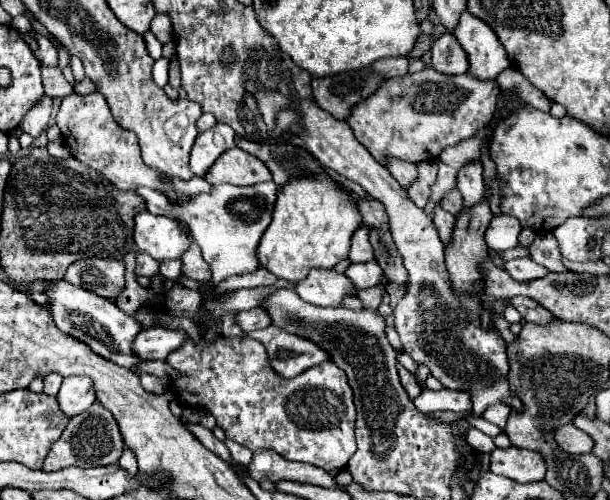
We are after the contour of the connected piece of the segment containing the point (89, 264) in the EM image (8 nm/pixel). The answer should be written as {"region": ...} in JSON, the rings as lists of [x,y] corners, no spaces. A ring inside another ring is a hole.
{"region":[[[88,258],[70,264],[64,276],[74,286],[114,300],[124,290],[124,262]]]}

